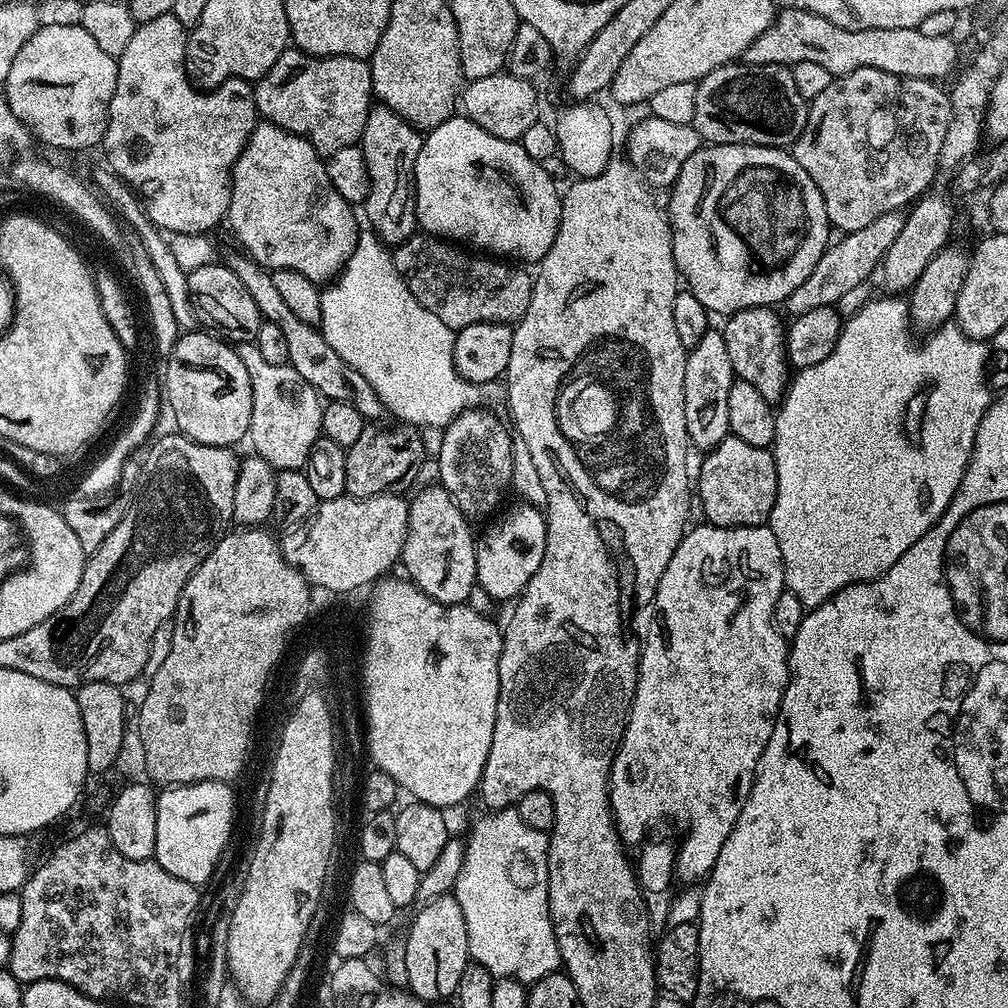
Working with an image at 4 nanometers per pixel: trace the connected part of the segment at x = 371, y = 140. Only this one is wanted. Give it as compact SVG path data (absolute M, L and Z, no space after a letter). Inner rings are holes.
M373 103L358 141L358 146L366 158L366 170L370 178L368 196L364 199L362 211L372 223L369 224L371 231L375 232L385 245L401 244L417 231L414 166L423 141L421 129L394 114L394 110L390 110L386 105Z

